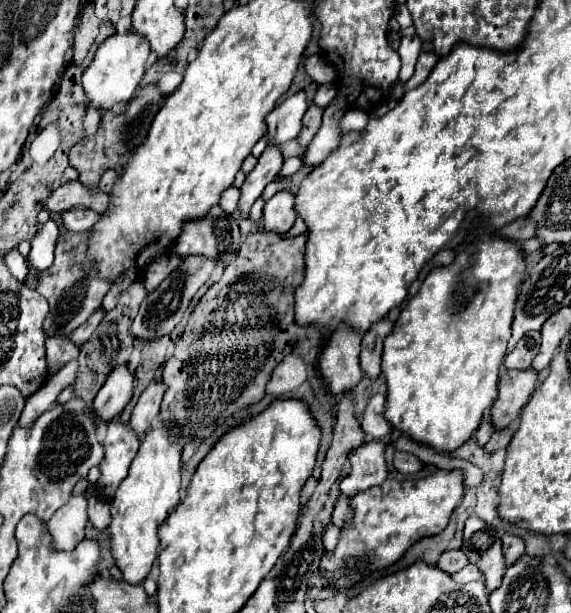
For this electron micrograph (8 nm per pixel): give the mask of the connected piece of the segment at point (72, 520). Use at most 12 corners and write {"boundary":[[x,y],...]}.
{"boundary":[[82,493],[46,523],[56,549],[84,537],[88,501]]}

